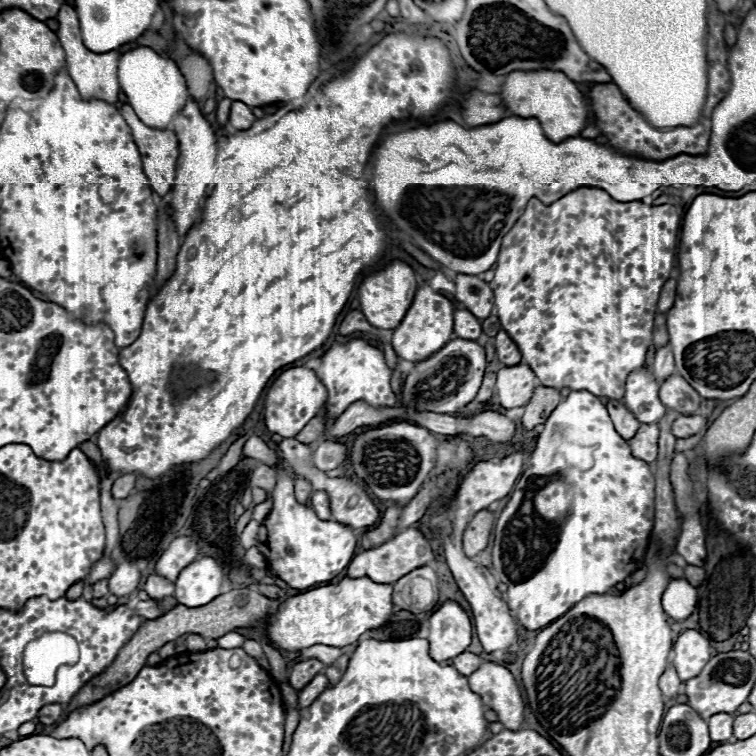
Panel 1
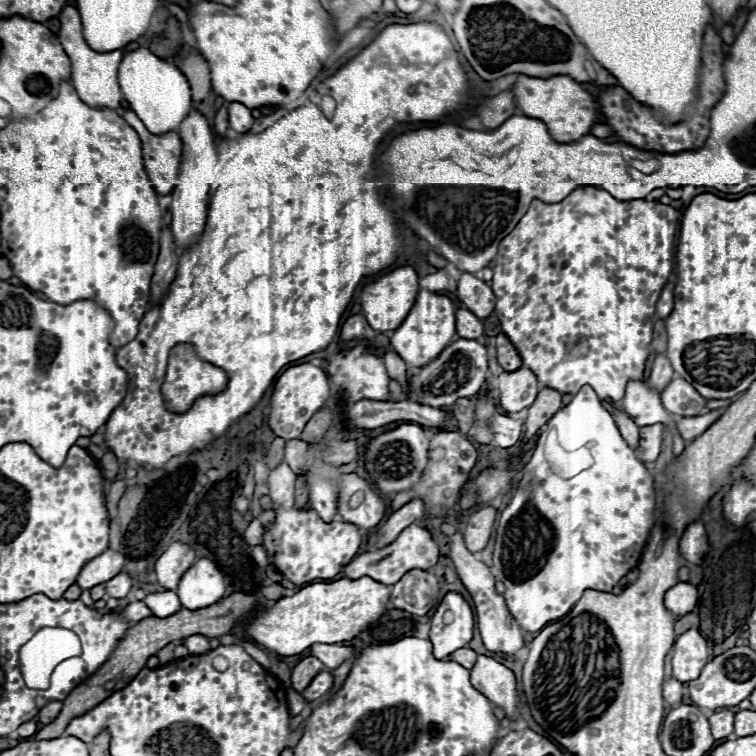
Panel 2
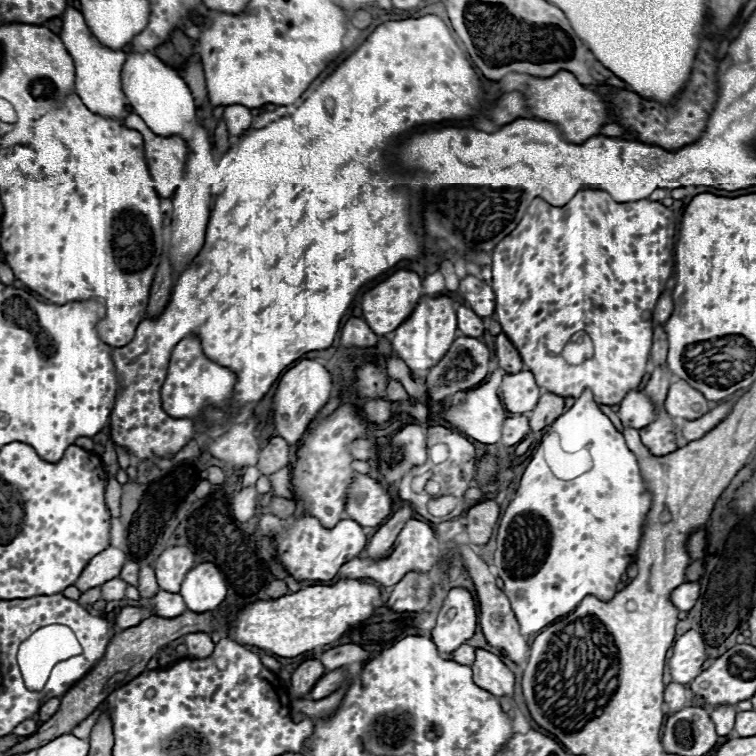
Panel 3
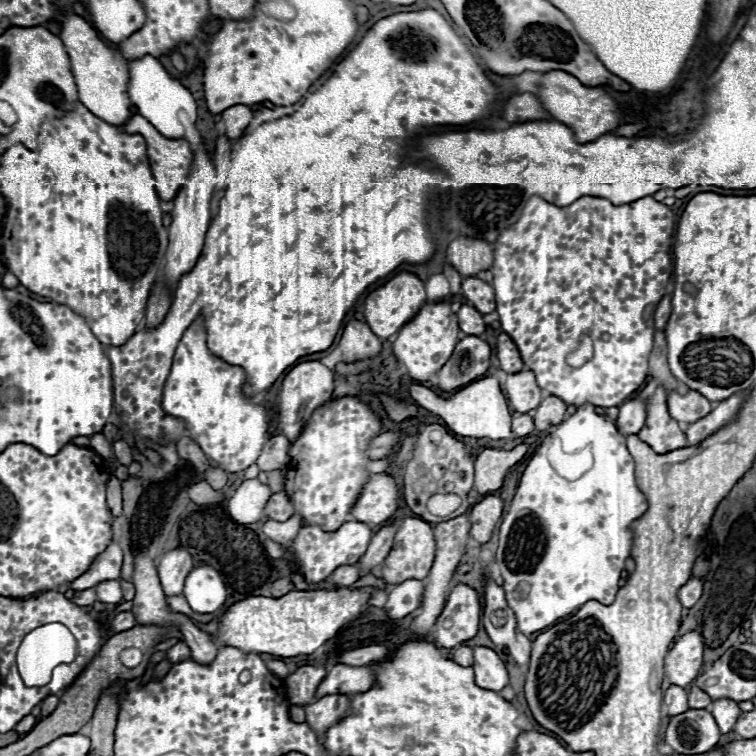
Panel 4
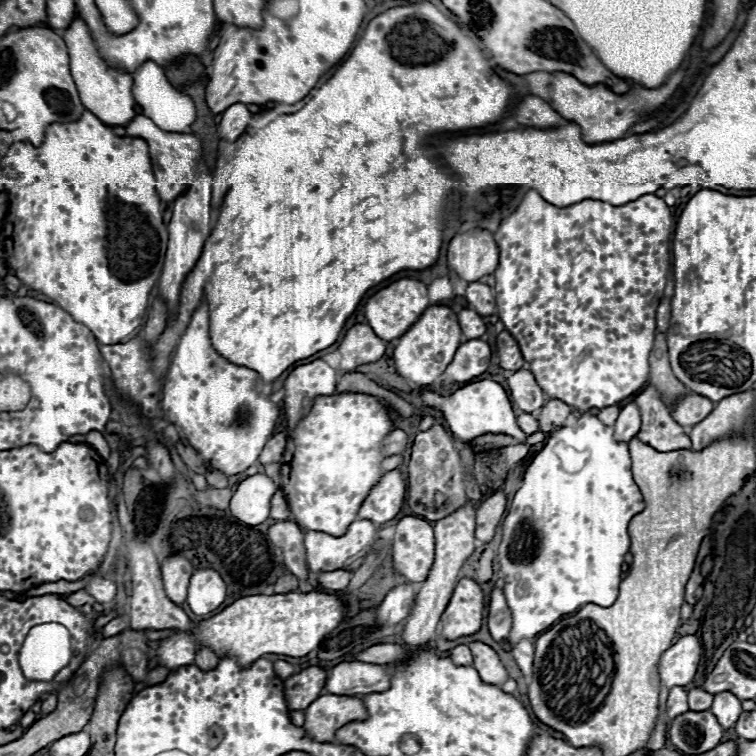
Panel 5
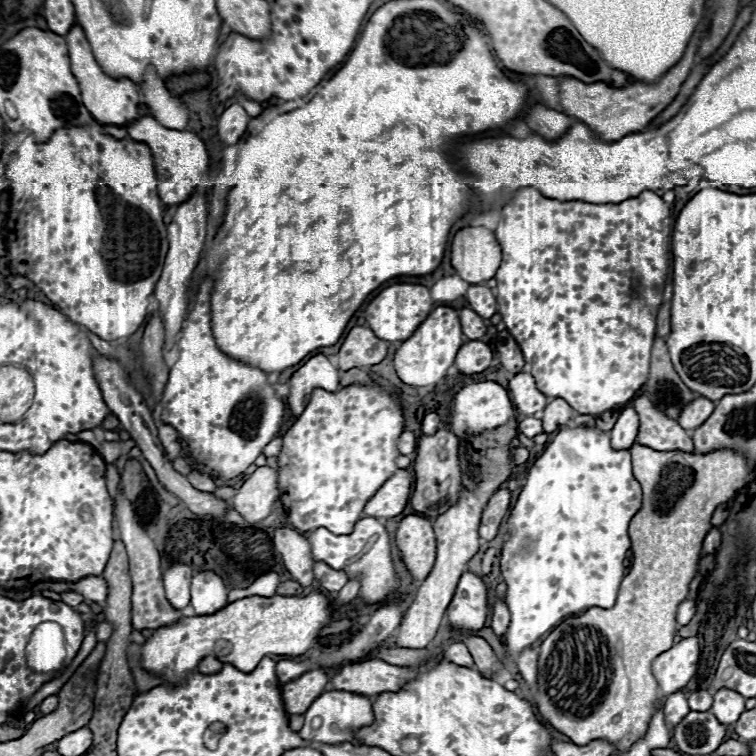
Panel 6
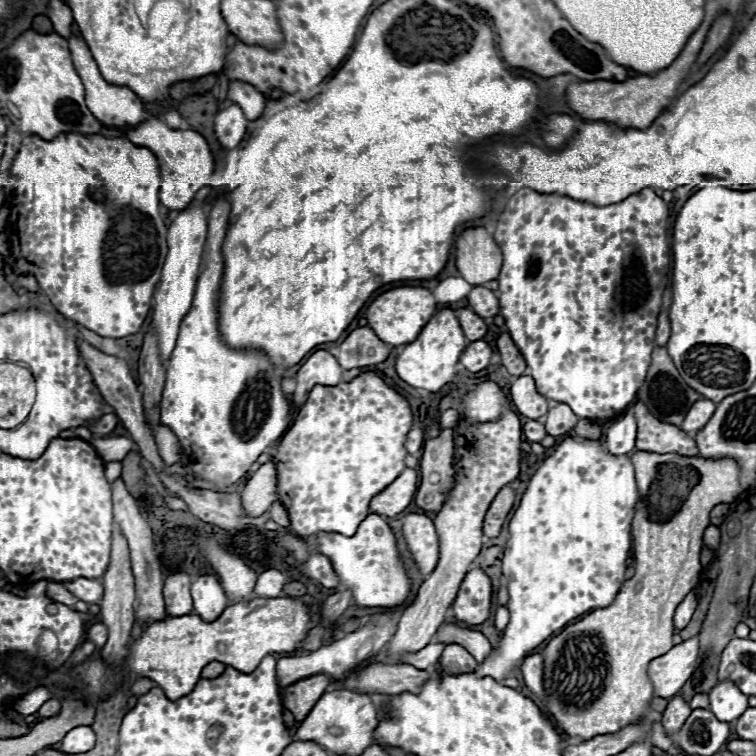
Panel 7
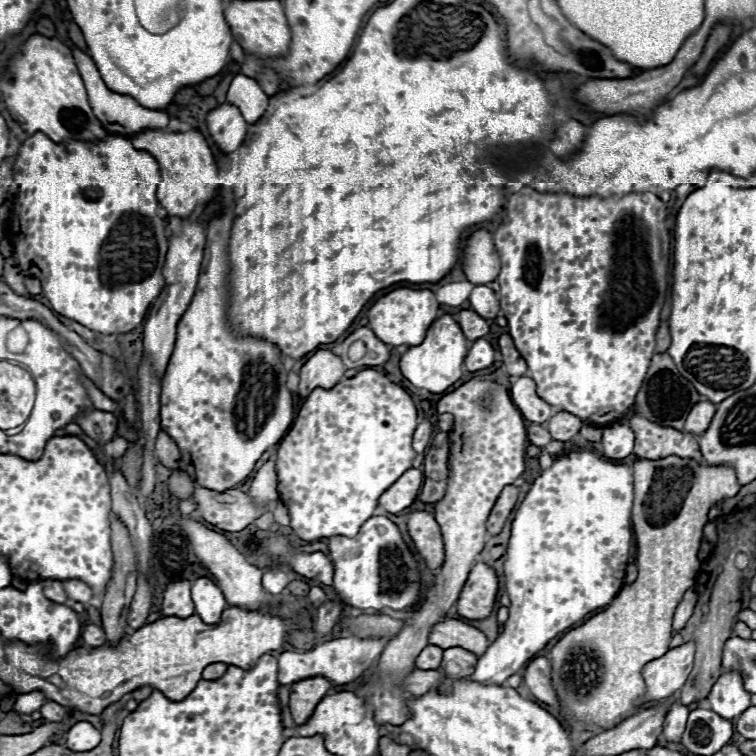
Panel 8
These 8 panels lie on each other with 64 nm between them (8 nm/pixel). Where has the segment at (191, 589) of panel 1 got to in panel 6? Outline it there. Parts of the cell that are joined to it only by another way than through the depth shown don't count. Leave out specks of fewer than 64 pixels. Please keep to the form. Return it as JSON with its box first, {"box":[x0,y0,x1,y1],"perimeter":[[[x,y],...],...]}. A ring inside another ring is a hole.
{"box":[190,572,228,616],"perimeter":[[[200,572],[192,578],[192,598],[190,606],[194,606],[196,616],[216,614],[220,608],[228,604],[228,590],[224,580],[214,572]]]}

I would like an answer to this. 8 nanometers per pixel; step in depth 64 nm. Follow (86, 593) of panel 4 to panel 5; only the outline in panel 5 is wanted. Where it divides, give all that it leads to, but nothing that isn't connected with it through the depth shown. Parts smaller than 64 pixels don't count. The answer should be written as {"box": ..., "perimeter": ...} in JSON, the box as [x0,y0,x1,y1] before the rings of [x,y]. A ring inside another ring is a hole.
{"box":[66,590,94,606],"perimeter":[[[78,590],[78,592],[72,592],[66,596],[66,600],[72,604],[72,606],[84,606],[84,604],[92,604],[94,598],[86,592],[86,590]]]}

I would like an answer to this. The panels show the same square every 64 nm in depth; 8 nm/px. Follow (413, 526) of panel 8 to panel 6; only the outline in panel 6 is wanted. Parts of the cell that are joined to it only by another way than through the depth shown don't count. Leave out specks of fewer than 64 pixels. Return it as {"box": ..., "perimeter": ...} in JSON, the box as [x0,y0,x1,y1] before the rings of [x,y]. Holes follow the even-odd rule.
{"box":[396,516,436,582],"perimeter":[[[406,516],[400,520],[396,530],[396,546],[406,570],[414,580],[422,582],[436,560],[436,538],[432,522],[424,516]]]}

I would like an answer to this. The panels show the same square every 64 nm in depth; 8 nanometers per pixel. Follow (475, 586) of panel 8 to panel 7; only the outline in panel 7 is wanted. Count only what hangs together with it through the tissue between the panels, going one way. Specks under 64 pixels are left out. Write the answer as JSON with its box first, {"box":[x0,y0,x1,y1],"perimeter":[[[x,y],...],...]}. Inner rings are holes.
{"box":[452,568,492,626],"perimeter":[[[480,568],[470,570],[462,580],[456,600],[452,602],[454,618],[470,626],[482,624],[490,616],[490,596],[492,582],[486,572]]]}

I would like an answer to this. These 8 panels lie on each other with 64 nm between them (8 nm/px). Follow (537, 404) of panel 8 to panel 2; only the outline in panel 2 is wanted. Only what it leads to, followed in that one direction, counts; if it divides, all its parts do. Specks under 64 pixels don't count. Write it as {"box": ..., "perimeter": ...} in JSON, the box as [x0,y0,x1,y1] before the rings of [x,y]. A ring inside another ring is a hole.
{"box":[498,368,540,412],"perimeter":[[[518,368],[514,372],[502,372],[498,376],[500,404],[506,412],[518,412],[530,406],[540,390],[536,376],[528,368]]]}

